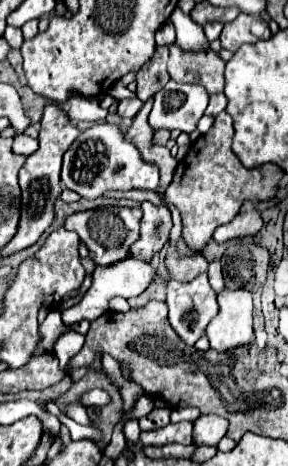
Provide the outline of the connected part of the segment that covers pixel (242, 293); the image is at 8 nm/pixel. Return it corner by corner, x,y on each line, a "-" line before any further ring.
247,289
221,291
217,295
219,313
207,325
211,349
225,353
255,341
253,335
253,299

